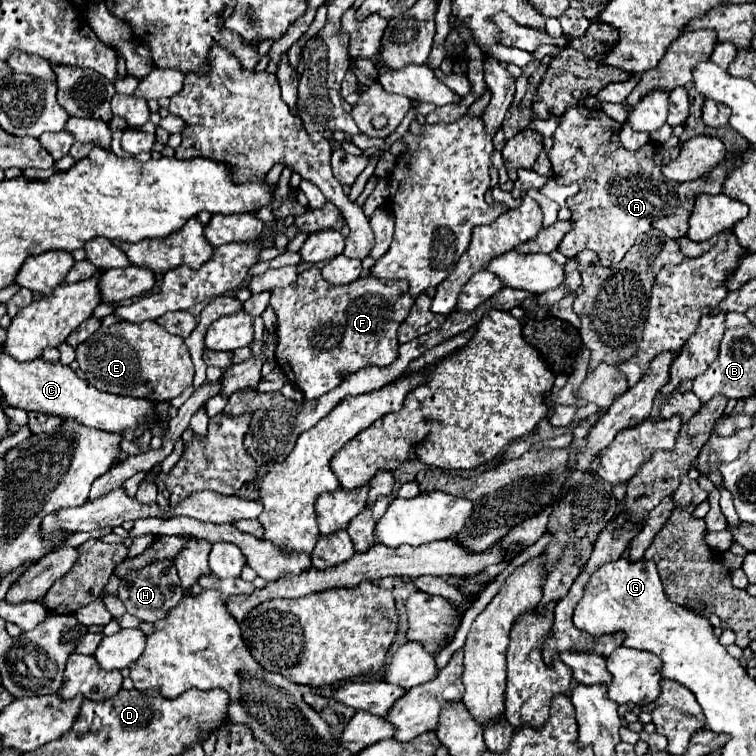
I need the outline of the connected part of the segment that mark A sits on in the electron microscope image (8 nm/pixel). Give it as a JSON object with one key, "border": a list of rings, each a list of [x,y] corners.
{"border":[[[590,108],[566,110],[554,132],[554,146],[548,152],[548,158],[552,162],[554,180],[558,184],[576,182],[580,186],[580,192],[566,200],[566,204],[572,212],[572,220],[574,220],[572,232],[566,234],[558,246],[558,250],[566,258],[576,256],[584,248],[590,248],[590,250],[598,252],[604,266],[612,266],[612,264],[618,264],[624,258],[624,254],[634,246],[634,240],[640,234],[648,232],[650,228],[662,230],[668,238],[686,236],[694,198],[700,194],[720,194],[728,172],[736,170],[742,164],[740,158],[724,160],[722,164],[718,164],[718,168],[714,168],[714,172],[710,172],[710,176],[704,176],[702,180],[694,180],[694,182],[686,182],[686,184],[676,184],[676,182],[666,180],[660,170],[652,170],[652,156],[648,156],[648,154],[652,154],[650,142],[646,146],[642,146],[638,152],[630,152],[622,146],[618,134],[620,134],[620,124],[616,120],[606,116],[602,110],[590,110]]]}

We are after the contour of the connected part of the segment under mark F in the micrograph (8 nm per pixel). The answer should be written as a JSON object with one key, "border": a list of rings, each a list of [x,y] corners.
{"border":[[[318,268],[300,272],[298,280],[286,288],[274,288],[270,306],[278,316],[276,336],[276,362],[290,384],[294,384],[306,400],[316,400],[322,394],[334,390],[352,372],[368,366],[388,366],[398,358],[398,328],[410,314],[414,298],[408,294],[404,280],[378,280],[372,276],[360,276],[352,284],[334,286],[328,284]]]}

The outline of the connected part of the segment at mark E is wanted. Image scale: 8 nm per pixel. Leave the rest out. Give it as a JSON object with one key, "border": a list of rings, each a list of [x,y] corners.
{"border":[[[116,322],[108,328],[98,328],[90,340],[76,348],[76,360],[86,380],[98,390],[130,398],[150,398],[154,402],[180,396],[194,378],[194,364],[184,338],[170,334],[158,322]]]}

